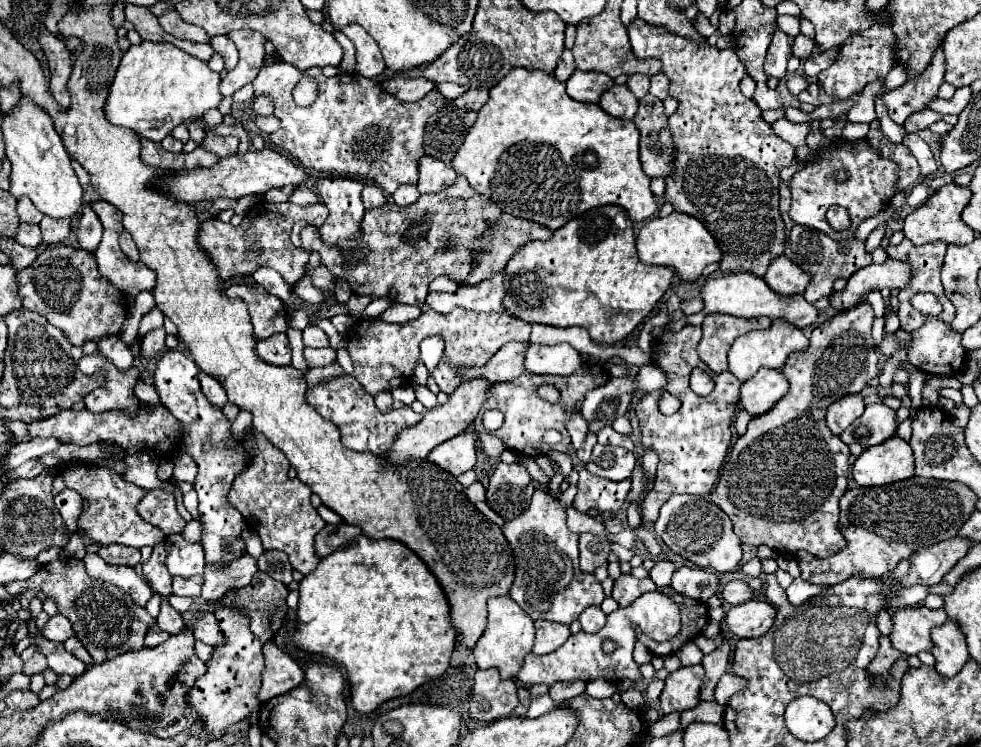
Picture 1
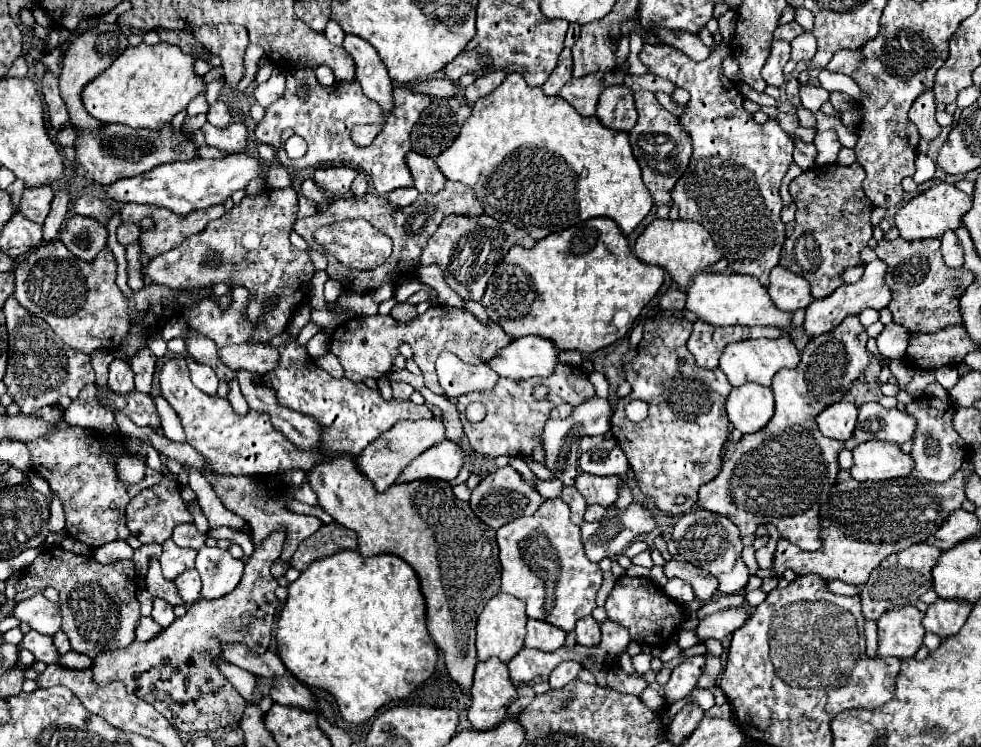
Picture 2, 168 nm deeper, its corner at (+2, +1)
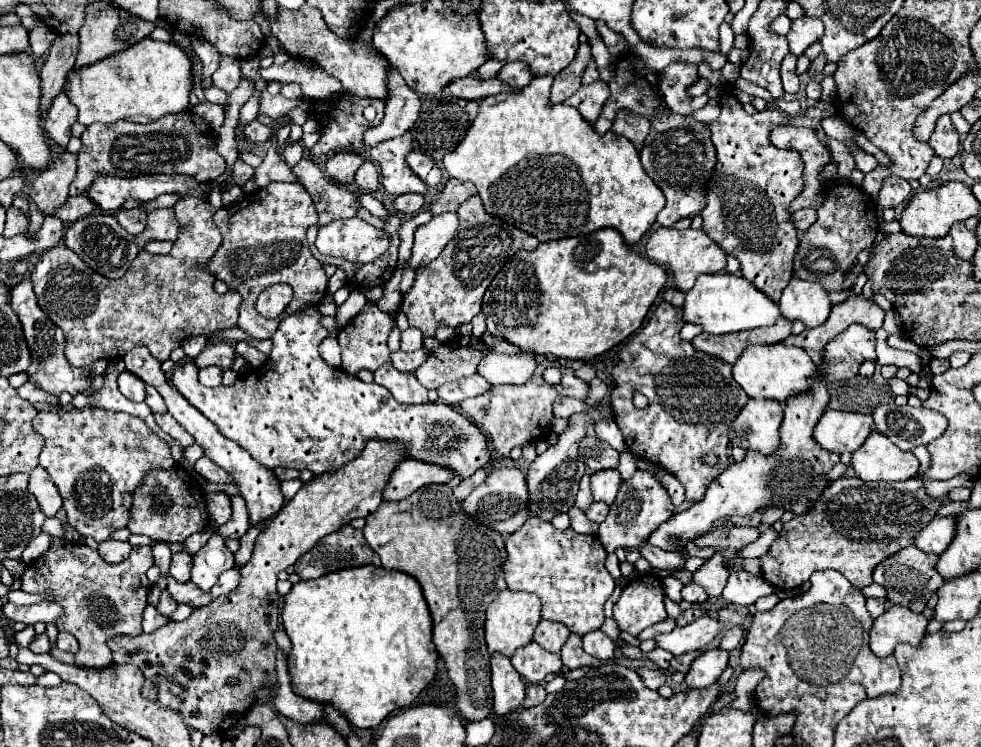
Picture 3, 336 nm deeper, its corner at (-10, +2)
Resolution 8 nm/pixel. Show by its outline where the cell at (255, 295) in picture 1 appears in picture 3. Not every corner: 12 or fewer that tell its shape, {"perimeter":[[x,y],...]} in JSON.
{"perimeter":[[237,342],[235,350],[253,368],[267,364],[268,357],[252,345]]}

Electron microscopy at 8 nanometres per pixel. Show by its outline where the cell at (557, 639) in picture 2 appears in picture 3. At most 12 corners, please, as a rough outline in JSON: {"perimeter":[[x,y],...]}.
{"perimeter":[[541,620],[533,640],[559,652],[569,638],[569,628]]}

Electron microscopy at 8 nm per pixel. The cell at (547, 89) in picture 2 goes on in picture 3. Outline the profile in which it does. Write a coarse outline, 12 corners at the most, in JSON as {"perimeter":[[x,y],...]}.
{"perimeter":[[581,44],[575,60],[555,76],[551,102],[561,104],[579,90],[591,46]]}

